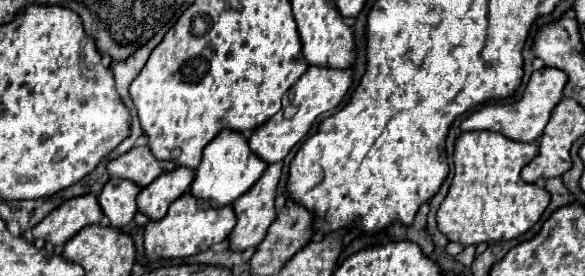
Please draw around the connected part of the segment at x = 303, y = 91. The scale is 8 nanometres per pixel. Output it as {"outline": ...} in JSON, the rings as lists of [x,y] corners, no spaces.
{"outline":[[[310,66],[300,76],[300,80],[284,94],[282,110],[276,116],[272,116],[272,120],[264,122],[260,128],[256,128],[256,132],[250,134],[252,152],[258,154],[268,164],[284,160],[284,156],[310,132],[312,122],[320,114],[324,114],[340,104],[340,100],[352,86],[352,76],[354,76],[354,70],[350,70],[350,68],[338,70],[338,68],[312,68]]]}

